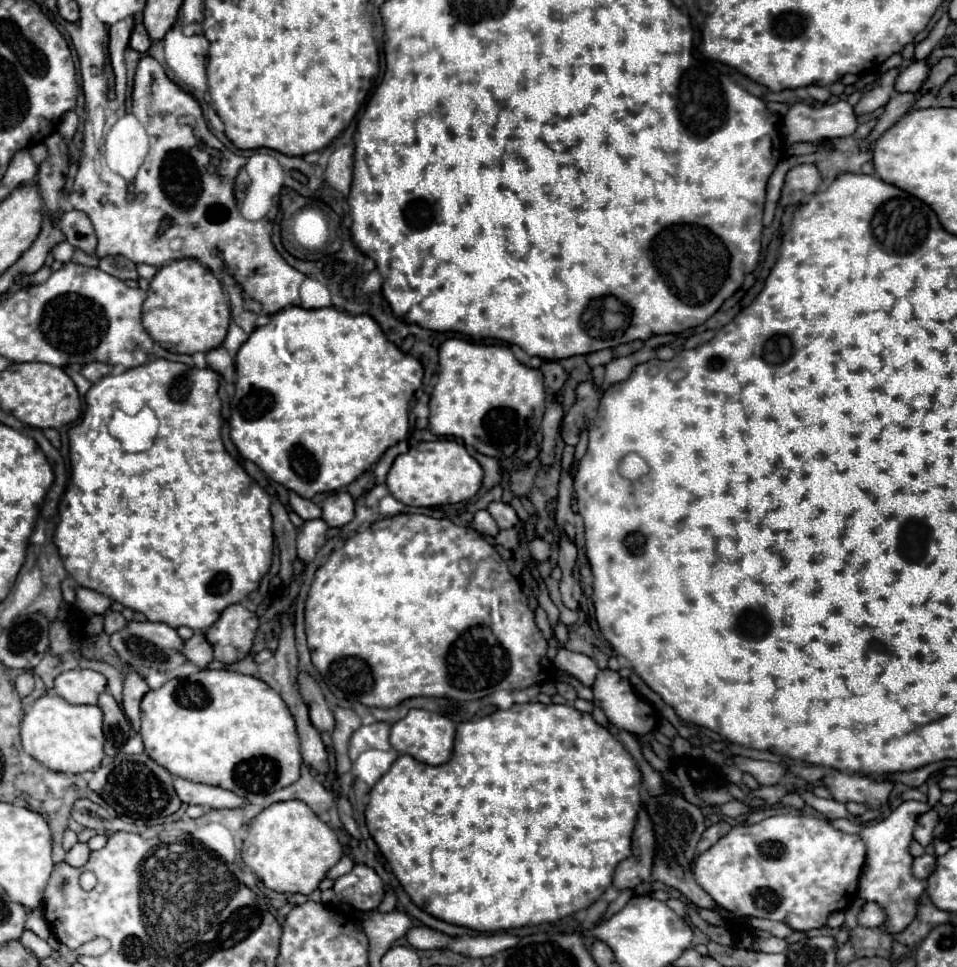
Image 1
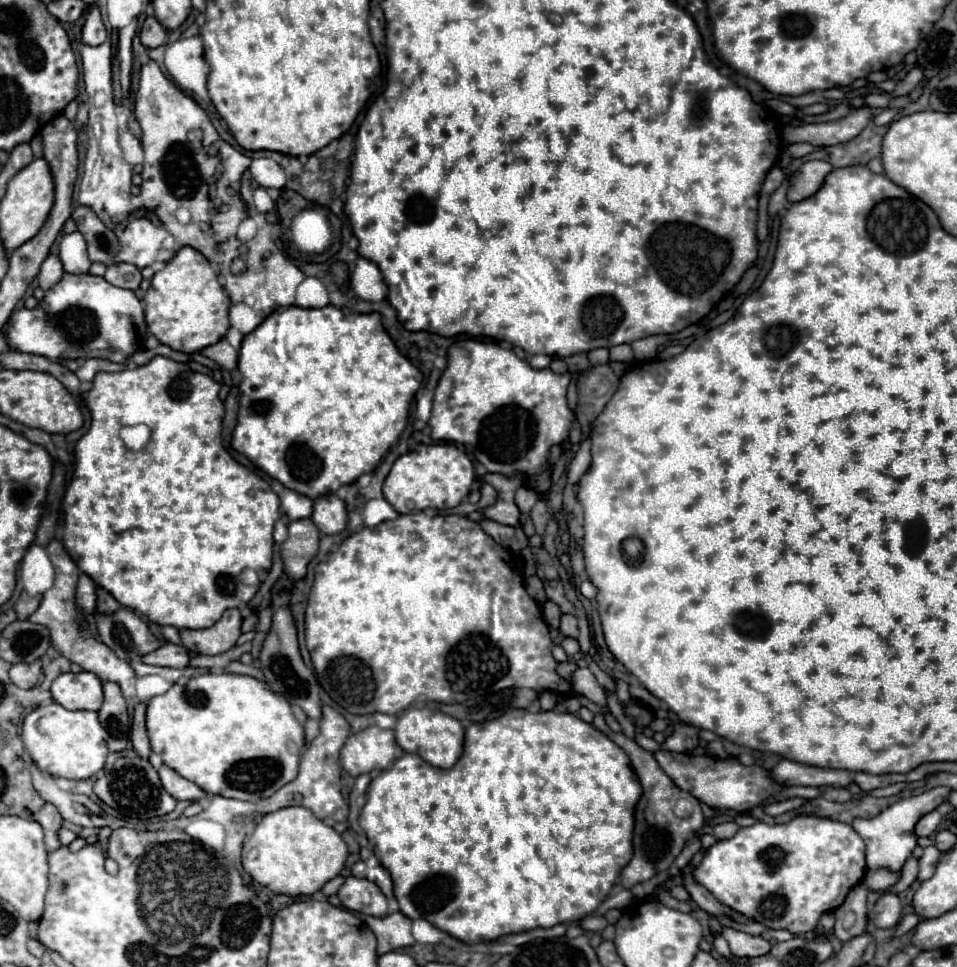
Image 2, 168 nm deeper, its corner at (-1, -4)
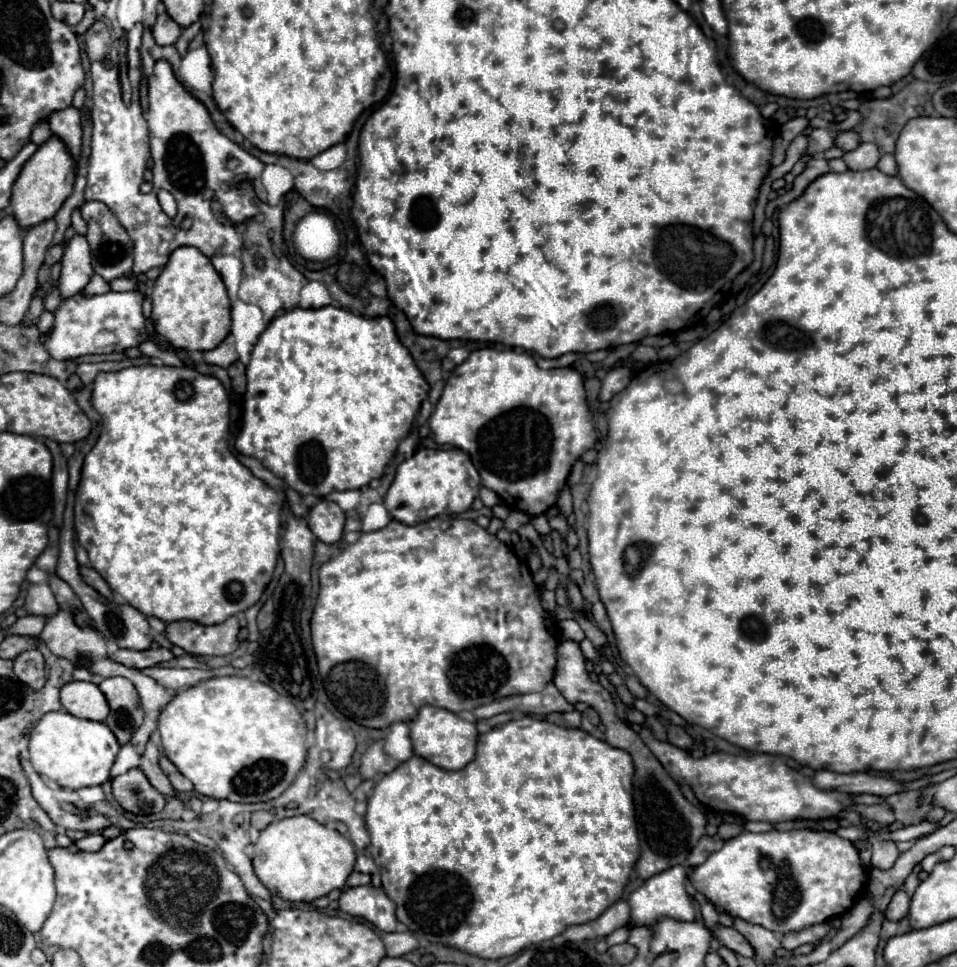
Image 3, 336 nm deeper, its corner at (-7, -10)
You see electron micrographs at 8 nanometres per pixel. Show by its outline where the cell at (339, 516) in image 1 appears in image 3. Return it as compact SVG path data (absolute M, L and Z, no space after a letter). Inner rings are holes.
M320 500L316 506L310 508L306 520L312 534L326 544L334 544L342 538L346 516L336 502Z

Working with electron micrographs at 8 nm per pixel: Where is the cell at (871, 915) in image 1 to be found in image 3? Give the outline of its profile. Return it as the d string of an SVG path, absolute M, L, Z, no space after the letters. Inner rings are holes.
M898 890L894 894L888 910L886 910L886 920L898 922L898 920L902 920L908 914L908 910L910 910L910 898L908 898L908 894L904 890Z

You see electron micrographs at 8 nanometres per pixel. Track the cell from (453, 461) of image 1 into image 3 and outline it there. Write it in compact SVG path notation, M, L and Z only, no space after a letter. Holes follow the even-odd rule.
M424 448L398 466L396 478L386 492L384 506L394 520L412 526L440 514L466 512L478 496L478 488L480 476L466 452L458 448Z

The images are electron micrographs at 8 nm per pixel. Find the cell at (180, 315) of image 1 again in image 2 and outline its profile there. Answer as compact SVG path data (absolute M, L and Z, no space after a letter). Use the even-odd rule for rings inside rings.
M180 248L164 270L156 272L144 298L148 330L166 346L184 354L198 352L226 336L230 298L218 282L208 260L194 248Z

